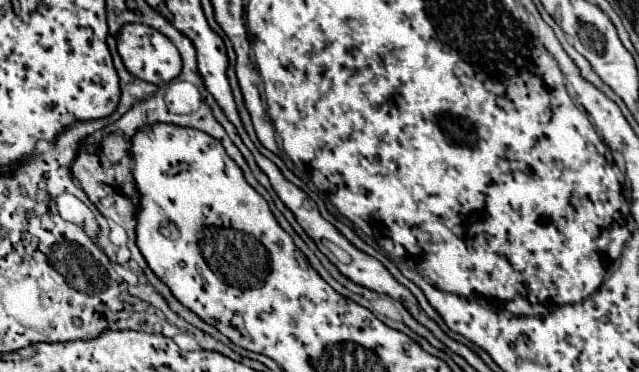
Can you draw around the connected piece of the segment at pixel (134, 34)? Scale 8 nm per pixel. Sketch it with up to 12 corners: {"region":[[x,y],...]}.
{"region":[[125,25],[117,49],[133,75],[153,85],[181,73],[163,33]]}

